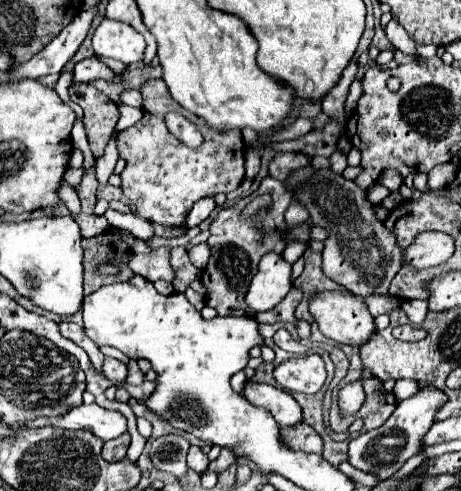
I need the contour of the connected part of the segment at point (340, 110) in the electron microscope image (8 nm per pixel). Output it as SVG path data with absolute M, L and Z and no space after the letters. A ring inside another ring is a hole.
M350 62L348 66L346 66L346 70L342 72L342 76L340 76L340 82L338 82L338 86L334 86L328 94L326 94L326 98L322 100L322 112L328 116L328 118L334 118L334 120L338 120L338 122L346 122L346 112L344 112L344 102L346 102L346 96L348 96L348 88L350 88L350 84L352 84L352 80L354 80L354 76L356 76L356 62Z

